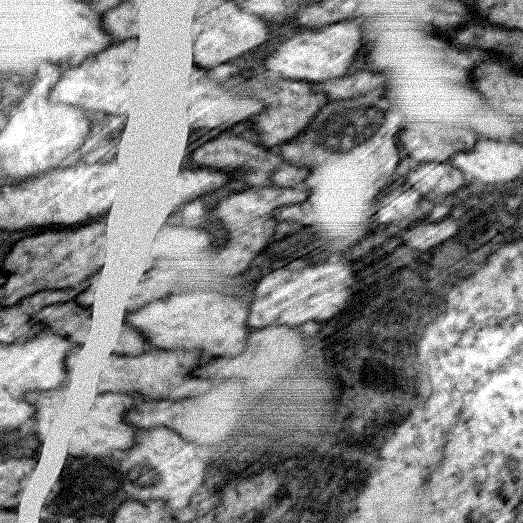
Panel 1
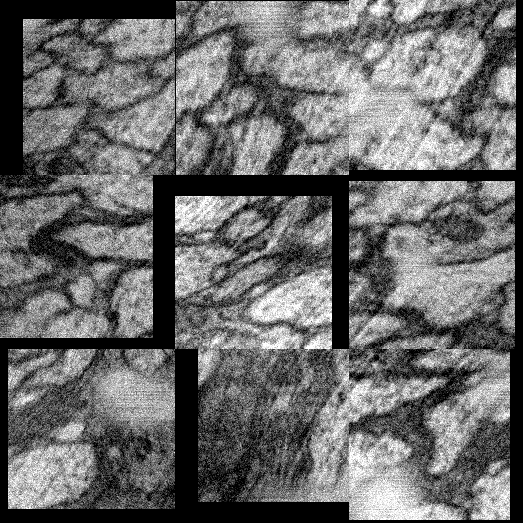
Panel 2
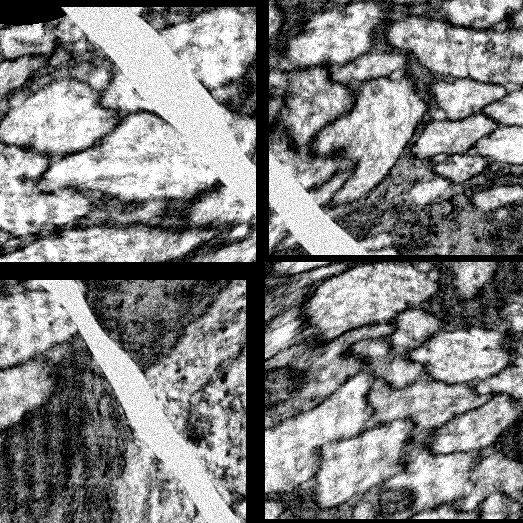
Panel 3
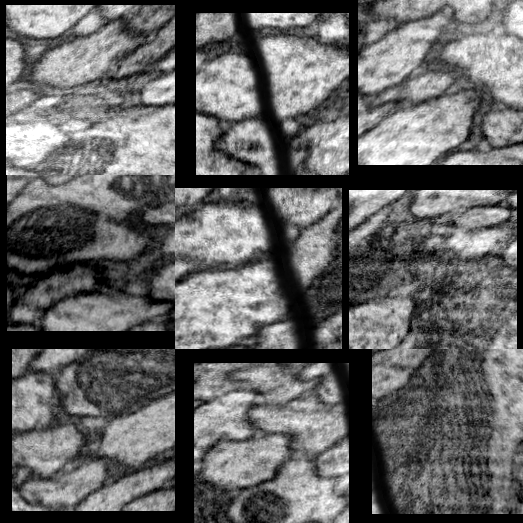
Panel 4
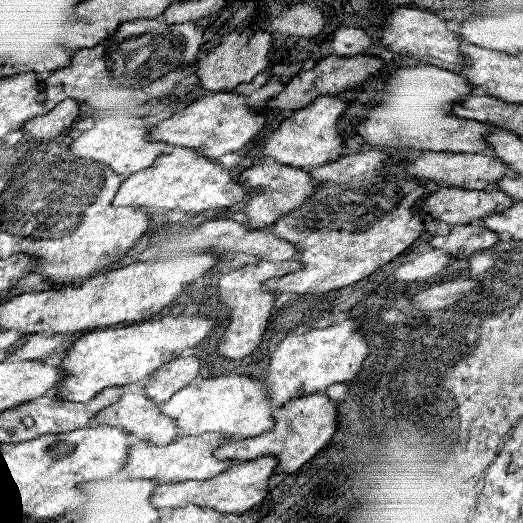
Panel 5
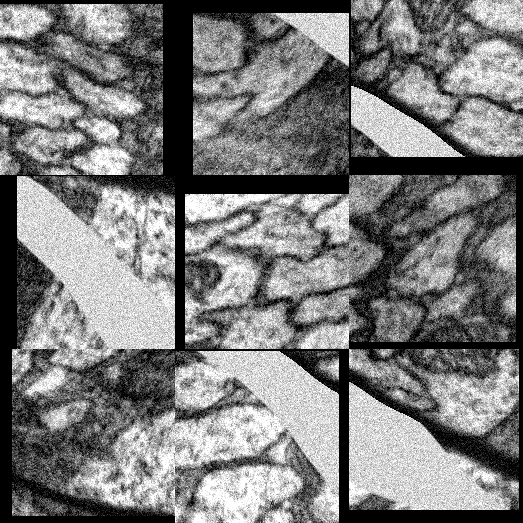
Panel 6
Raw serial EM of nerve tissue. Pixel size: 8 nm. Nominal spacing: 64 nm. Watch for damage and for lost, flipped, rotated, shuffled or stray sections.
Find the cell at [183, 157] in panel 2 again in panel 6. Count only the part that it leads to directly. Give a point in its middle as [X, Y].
[392, 322]

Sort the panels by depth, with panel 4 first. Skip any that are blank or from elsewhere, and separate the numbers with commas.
4, 3, 2, 1, 5, 6

